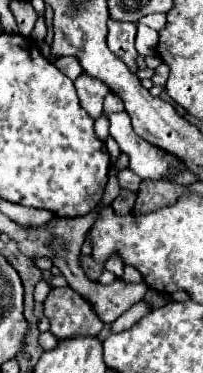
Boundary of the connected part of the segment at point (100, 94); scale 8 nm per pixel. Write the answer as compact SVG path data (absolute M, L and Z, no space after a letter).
M81 74L75 80L75 88L77 88L77 96L79 96L79 102L81 102L83 110L91 118L99 118L101 110L103 110L103 100L111 90L101 80L91 78L87 74Z

